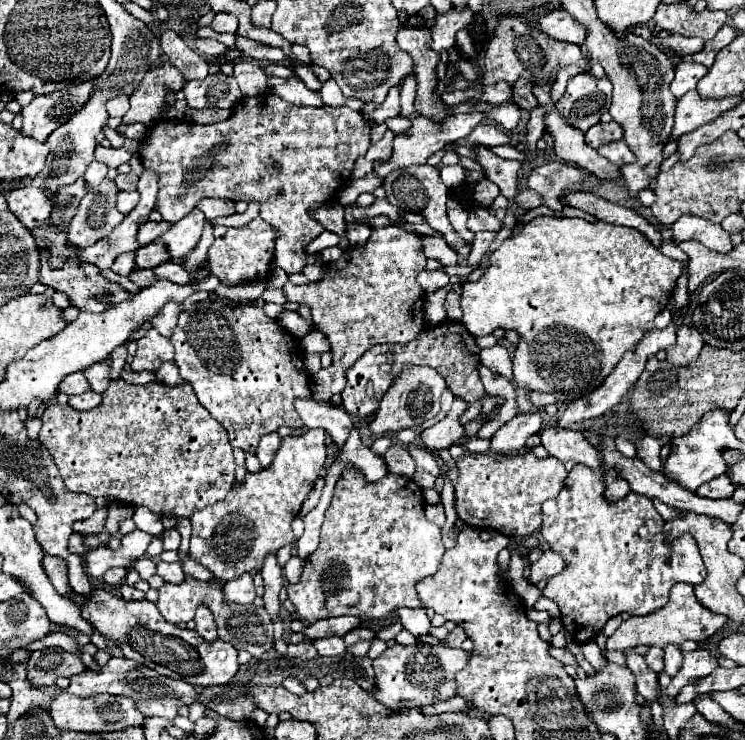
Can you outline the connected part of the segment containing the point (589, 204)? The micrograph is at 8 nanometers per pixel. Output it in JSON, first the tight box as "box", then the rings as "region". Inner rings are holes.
{"box":[562,191,660,245],"region":[[[572,191],[570,195],[566,193],[562,201],[568,201],[572,207],[582,209],[590,215],[594,215],[600,221],[612,223],[612,225],[626,225],[642,231],[654,245],[660,245],[660,233],[654,229],[652,223],[648,223],[644,217],[640,217],[634,209],[614,205],[602,197],[596,197],[590,191]]]}

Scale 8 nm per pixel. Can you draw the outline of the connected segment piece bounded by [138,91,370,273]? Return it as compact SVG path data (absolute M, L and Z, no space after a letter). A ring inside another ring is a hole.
M272 91L256 97L244 97L226 121L212 125L198 125L186 121L162 119L154 123L142 139L140 159L144 169L158 173L158 201L156 209L164 221L176 223L188 215L204 197L220 197L230 201L258 201L262 203L262 219L274 227L280 236L275 241L276 265L286 273L302 271L306 265L304 247L324 231L320 223L310 219L308 211L338 197L338 191L350 181L354 161L366 153L370 145L370 127L358 111L350 107L296 107L278 99Z

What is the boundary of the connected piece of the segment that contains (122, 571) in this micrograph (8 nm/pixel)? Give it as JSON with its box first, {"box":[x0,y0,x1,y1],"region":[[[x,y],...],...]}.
{"box":[104,567,128,587],"region":[[[114,567],[114,569],[110,569],[110,571],[104,573],[104,583],[110,585],[110,587],[114,587],[114,585],[118,587],[126,579],[126,573],[128,573],[126,567]]]}

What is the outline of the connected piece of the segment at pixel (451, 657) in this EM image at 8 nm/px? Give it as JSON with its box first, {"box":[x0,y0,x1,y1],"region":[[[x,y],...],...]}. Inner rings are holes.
{"box":[370,643,470,711],"region":[[[428,643],[414,645],[394,645],[388,647],[380,657],[374,659],[376,683],[370,691],[372,697],[392,711],[402,709],[420,709],[424,705],[434,705],[438,701],[448,701],[456,697],[454,675],[466,667],[470,661],[470,651],[436,647]]]}

